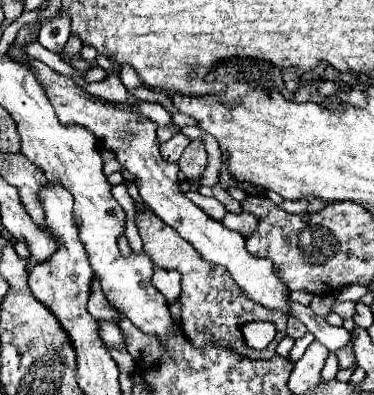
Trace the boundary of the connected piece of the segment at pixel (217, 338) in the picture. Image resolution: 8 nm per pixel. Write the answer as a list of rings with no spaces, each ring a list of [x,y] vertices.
[[[144,209],[136,215],[136,227],[144,241],[144,253],[150,255],[152,263],[162,269],[172,269],[182,275],[182,293],[180,293],[180,307],[182,307],[182,331],[194,343],[194,347],[226,347],[236,351],[236,329],[250,321],[270,321],[276,325],[276,339],[264,351],[238,351],[238,355],[248,359],[270,359],[276,355],[276,345],[286,335],[286,321],[288,315],[282,311],[270,311],[254,301],[250,301],[232,281],[230,273],[224,267],[210,265],[204,261],[194,247],[186,239],[182,239],[172,227],[166,227],[162,219],[154,213],[146,213]]]

